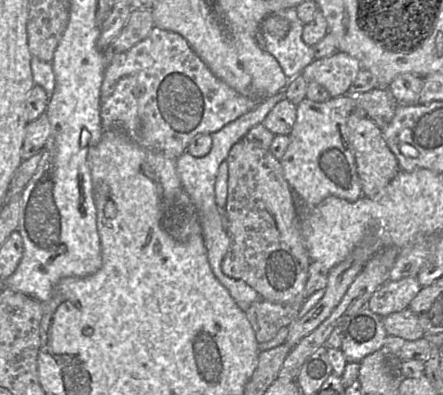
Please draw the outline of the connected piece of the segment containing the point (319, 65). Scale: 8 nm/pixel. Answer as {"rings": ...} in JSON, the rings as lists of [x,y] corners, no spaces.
{"rings":[[[337,51],[329,57],[315,59],[301,74],[307,81],[317,82],[324,87],[330,97],[339,97],[348,93],[361,69],[355,58]]]}

